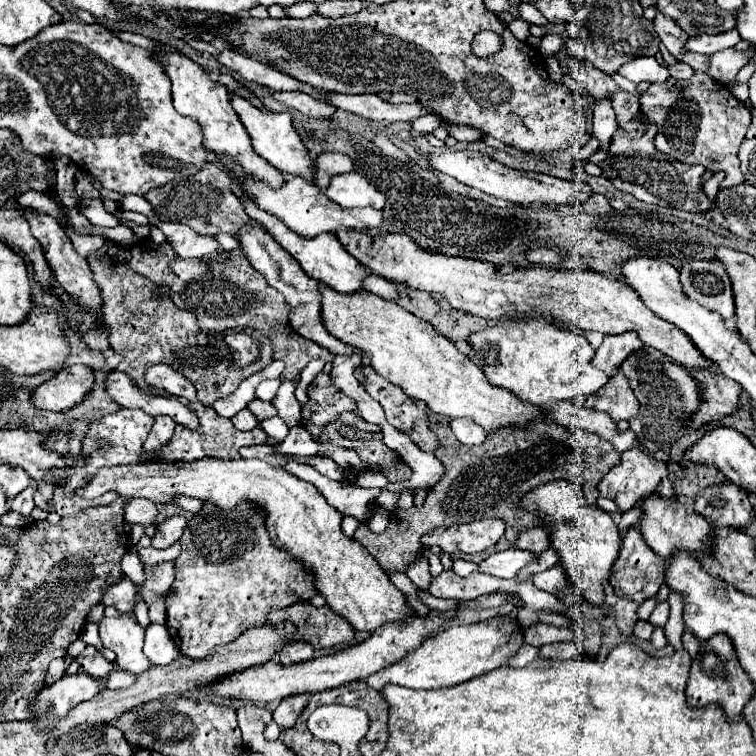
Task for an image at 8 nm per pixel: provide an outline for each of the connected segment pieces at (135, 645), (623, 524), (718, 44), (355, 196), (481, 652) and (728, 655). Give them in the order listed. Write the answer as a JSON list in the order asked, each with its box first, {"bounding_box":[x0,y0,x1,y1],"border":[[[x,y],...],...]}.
[{"bounding_box":[99,617,151,675],"border":[[[129,617],[103,619],[99,623],[99,637],[107,649],[115,651],[115,663],[123,671],[139,675],[151,667],[149,659],[143,655],[145,633],[137,621]]]},{"bounding_box":[619,507,641,533],"border":[[[633,507],[629,513],[623,513],[621,515],[621,521],[619,521],[619,533],[623,533],[623,531],[627,531],[629,527],[633,527],[633,525],[637,525],[639,523],[639,519],[641,519],[641,511],[637,509],[637,507]]]},{"bounding_box":[685,29,741,55],"border":[[[735,29],[723,33],[723,35],[693,35],[687,39],[685,43],[685,49],[687,51],[693,51],[693,53],[701,53],[701,55],[713,55],[721,49],[727,49],[727,47],[735,47],[737,43],[741,41],[739,33]]]},{"bounding_box":[325,173,385,209],"border":[[[343,173],[333,177],[325,195],[341,207],[373,207],[383,209],[385,197],[359,173]]]},{"bounding_box":[367,617,523,691],"border":[[[493,617],[483,623],[475,625],[463,625],[463,627],[451,627],[443,633],[439,633],[433,639],[427,639],[421,647],[411,651],[401,661],[373,673],[367,677],[367,683],[375,691],[383,691],[387,683],[405,685],[409,689],[443,689],[453,687],[459,683],[465,683],[469,679],[475,679],[491,669],[507,665],[507,659],[523,645],[523,635],[519,631],[519,625],[515,619],[509,617]]]},{"bounding_box":[687,633,755,721],"border":[[[719,633],[717,637],[711,637],[709,641],[701,643],[701,653],[697,653],[697,657],[691,661],[689,681],[687,681],[687,703],[691,707],[703,707],[709,703],[717,703],[717,705],[723,705],[731,721],[737,721],[741,717],[745,703],[751,699],[753,693],[755,693],[755,687],[749,681],[743,667],[739,665],[735,647],[727,635]]]}]

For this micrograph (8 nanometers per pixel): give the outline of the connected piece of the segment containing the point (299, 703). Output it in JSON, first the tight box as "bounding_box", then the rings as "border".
{"bounding_box":[273,693,309,729],"border":[[[305,693],[285,697],[285,699],[277,705],[277,709],[273,711],[273,721],[275,721],[279,727],[283,727],[283,729],[293,727],[295,721],[297,721],[297,717],[301,715],[301,711],[303,711],[305,705],[307,705],[307,699],[309,699],[309,695],[305,695]]]}

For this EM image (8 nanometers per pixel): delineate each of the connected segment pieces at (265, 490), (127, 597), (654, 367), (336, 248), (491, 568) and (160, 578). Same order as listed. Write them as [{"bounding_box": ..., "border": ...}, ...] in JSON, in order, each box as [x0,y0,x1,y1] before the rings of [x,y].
[{"bounding_box":[77,457,415,633],"border":[[[211,457],[179,463],[149,461],[143,465],[103,467],[93,475],[87,487],[77,489],[77,495],[95,499],[107,491],[115,491],[127,499],[145,497],[153,503],[169,503],[175,495],[189,495],[209,499],[223,509],[233,509],[243,499],[253,501],[267,513],[265,525],[273,543],[311,567],[315,585],[327,599],[327,605],[337,615],[345,617],[355,631],[373,633],[385,623],[403,623],[415,615],[407,597],[389,581],[383,567],[367,553],[367,549],[355,539],[343,535],[343,515],[331,507],[311,483],[297,479],[281,467],[273,467],[259,459],[223,461]]]},{"bounding_box":[101,577,135,613],"border":[[[123,577],[117,585],[111,585],[105,591],[101,603],[103,605],[113,605],[121,613],[133,611],[133,605],[135,605],[135,585],[127,577]]]},{"bounding_box":[619,349,701,451],"border":[[[649,349],[649,355],[645,351],[637,351],[631,357],[627,357],[619,367],[619,373],[623,373],[629,379],[629,385],[641,403],[637,417],[629,419],[631,431],[635,431],[637,439],[649,451],[669,451],[671,445],[685,433],[691,415],[701,405],[697,381],[685,371],[685,367],[667,361],[663,353],[659,361],[659,353],[653,349]]]},{"bounding_box":[237,191,369,293],"border":[[[237,191],[237,195],[241,197],[247,215],[249,215],[253,221],[265,225],[265,229],[281,243],[281,247],[287,249],[287,251],[299,261],[301,269],[303,269],[309,277],[313,277],[313,279],[317,279],[319,283],[323,283],[323,285],[327,285],[327,287],[333,287],[335,291],[341,291],[341,293],[359,293],[359,291],[365,291],[363,281],[365,281],[365,277],[369,275],[367,269],[365,269],[359,261],[355,261],[355,259],[343,249],[343,245],[337,241],[337,237],[335,237],[333,233],[321,233],[321,235],[315,237],[315,239],[299,237],[297,233],[291,233],[275,215],[269,215],[267,211],[259,209],[247,195],[241,195],[239,191]]]},{"bounding_box":[481,547,537,579],"border":[[[513,547],[509,551],[499,551],[499,553],[489,555],[481,563],[481,573],[489,573],[495,577],[503,577],[503,579],[513,579],[523,567],[527,567],[533,561],[537,561],[535,553]]]},{"bounding_box":[143,563,173,623],"border":[[[161,563],[155,567],[145,569],[145,585],[143,585],[143,597],[149,605],[149,619],[151,623],[165,623],[167,613],[165,613],[165,593],[173,583],[173,563]]]}]

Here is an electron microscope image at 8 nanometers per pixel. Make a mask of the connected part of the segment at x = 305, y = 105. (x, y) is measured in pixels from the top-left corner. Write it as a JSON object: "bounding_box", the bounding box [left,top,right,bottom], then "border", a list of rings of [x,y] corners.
{"bounding_box":[275,91,335,117],"border":[[[281,91],[281,93],[275,93],[275,99],[309,117],[333,117],[333,113],[335,113],[335,109],[331,105],[321,103],[301,91]]]}

